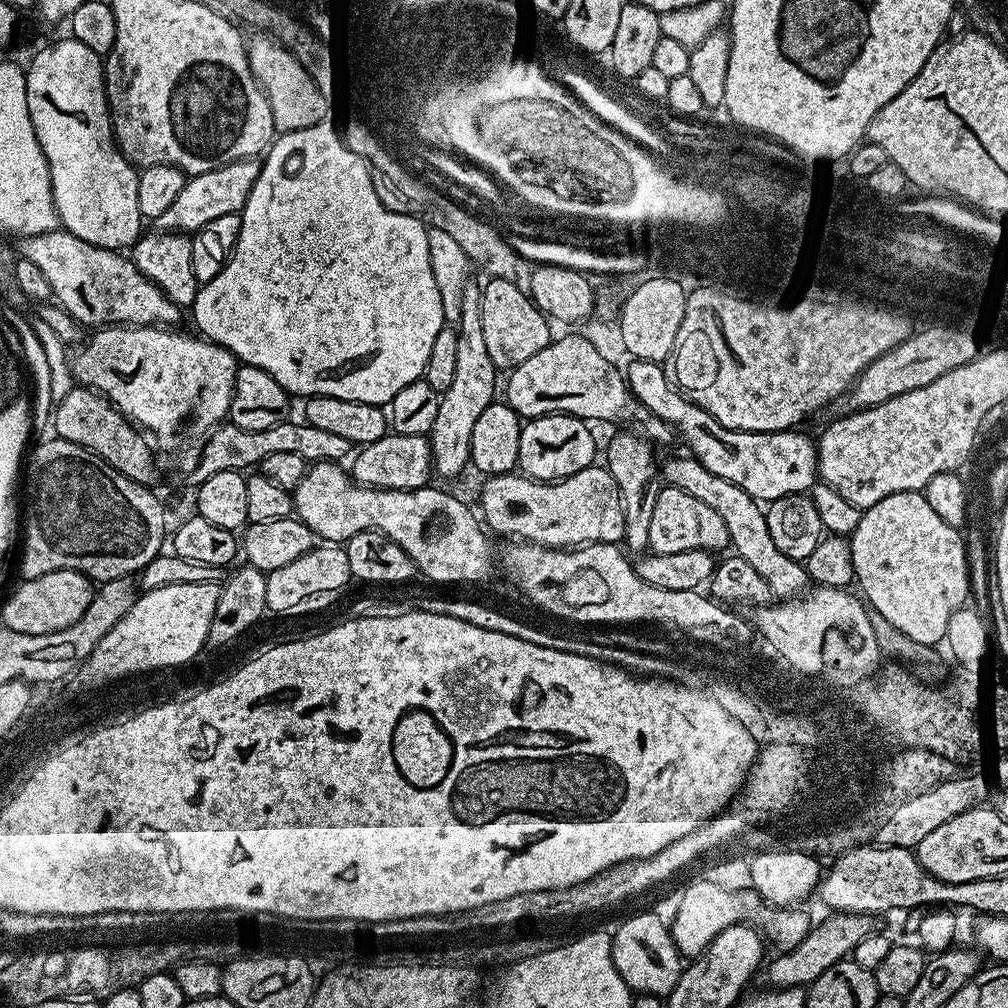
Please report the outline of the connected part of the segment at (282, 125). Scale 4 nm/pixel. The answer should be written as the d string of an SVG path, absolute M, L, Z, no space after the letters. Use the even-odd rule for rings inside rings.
M260 38L247 45L248 65L254 78L264 89L270 102L272 117L280 132L302 132L306 126L314 126L325 119L330 102L318 90L310 74L280 44L271 38Z

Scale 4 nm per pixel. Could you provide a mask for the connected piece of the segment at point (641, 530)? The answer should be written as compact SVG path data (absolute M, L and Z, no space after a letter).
M632 430L617 432L620 433L608 444L606 467L620 491L622 514L624 515L622 544L629 553L644 554L649 551L650 521L653 518L654 506L658 502L658 494L662 487L661 465L652 457L653 445L643 436Z

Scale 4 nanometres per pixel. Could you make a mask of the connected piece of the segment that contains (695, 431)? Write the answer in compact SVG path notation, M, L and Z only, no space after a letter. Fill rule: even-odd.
M629 359L627 363L626 379L628 388L632 391L632 397L642 406L646 406L646 410L650 410L650 414L654 414L658 418L665 420L671 426L673 433L679 439L680 436L684 439L685 444L689 448L687 451L706 470L710 470L712 474L716 474L720 478L726 478L726 482L734 482L734 486L742 486L742 490L746 490L746 494L750 494L761 502L771 502L783 496L794 495L796 493L807 493L812 485L817 483L818 465L816 462L816 450L818 444L813 437L811 440L806 433L800 432L804 430L789 430L787 432L739 432L738 430L724 428L705 408L699 408L696 404L692 403L687 395L676 387L675 383L670 379L669 373L666 371L663 363L655 364L649 360L633 359Z

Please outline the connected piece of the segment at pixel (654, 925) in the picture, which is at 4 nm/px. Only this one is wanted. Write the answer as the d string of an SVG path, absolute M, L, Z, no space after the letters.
M640 912L637 916L622 921L620 929L612 932L612 961L618 974L622 974L626 986L632 989L633 993L649 992L661 998L667 998L672 993L682 971L682 957L672 940L672 933L665 917L663 920L652 912Z

